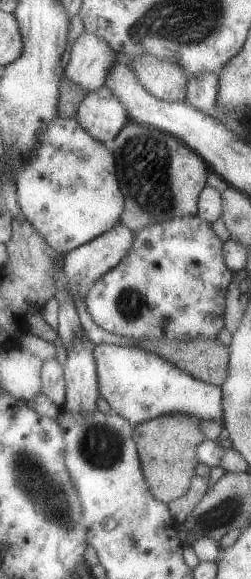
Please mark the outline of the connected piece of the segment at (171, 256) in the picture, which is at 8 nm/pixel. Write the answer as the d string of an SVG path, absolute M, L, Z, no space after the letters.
M198 214L175 217L134 233L134 244L119 266L97 281L86 302L93 320L105 330L127 338L160 338L190 341L197 337L217 339L224 327L225 294L233 271L224 257L224 242Z

